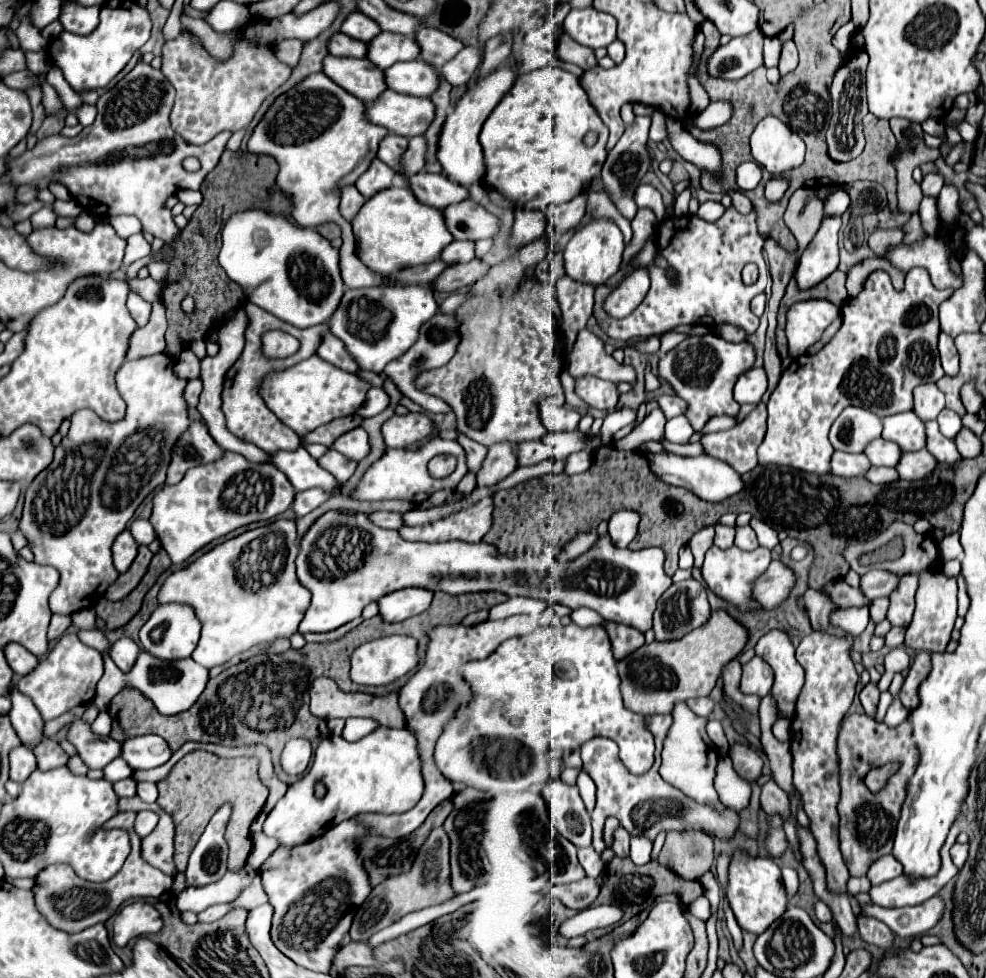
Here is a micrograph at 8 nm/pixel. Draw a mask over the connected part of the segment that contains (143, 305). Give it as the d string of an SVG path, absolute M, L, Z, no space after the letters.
M129 293L127 307L129 307L131 315L135 317L135 321L139 323L139 327L147 325L149 315L151 315L151 303L149 303L149 301L145 301L145 299L143 299L141 295L137 295L137 293Z

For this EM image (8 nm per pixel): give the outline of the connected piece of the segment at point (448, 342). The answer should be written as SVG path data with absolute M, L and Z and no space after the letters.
M437 311L419 331L419 339L415 341L415 345L403 353L399 359L391 361L387 367L385 367L385 373L395 381L395 385L399 387L399 391L409 397L413 403L419 403L421 407L425 407L429 413L451 413L451 407L439 399L439 397L433 397L433 395L427 395L423 391L419 391L415 387L415 375L421 375L423 371L431 371L431 369L437 369L437 367L443 367L451 361L451 357L455 355L457 351L457 345L459 345L459 339L461 339L461 333L459 333L459 327L461 327L461 321L457 315L445 315L441 311Z

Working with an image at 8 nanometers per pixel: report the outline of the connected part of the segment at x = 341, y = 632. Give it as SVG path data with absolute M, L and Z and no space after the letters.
M359 617L337 628L336 630L330 631L329 633L307 633L304 635L304 638L308 643L334 642L342 638L345 634L350 632L354 627L359 625L362 621L363 619Z

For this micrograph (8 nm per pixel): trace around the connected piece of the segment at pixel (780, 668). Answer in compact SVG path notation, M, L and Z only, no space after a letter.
M769 631L765 633L757 645L755 653L763 657L775 671L775 685L771 695L777 699L779 711L783 717L793 717L795 701L803 687L803 667L795 659L795 647L787 633Z

